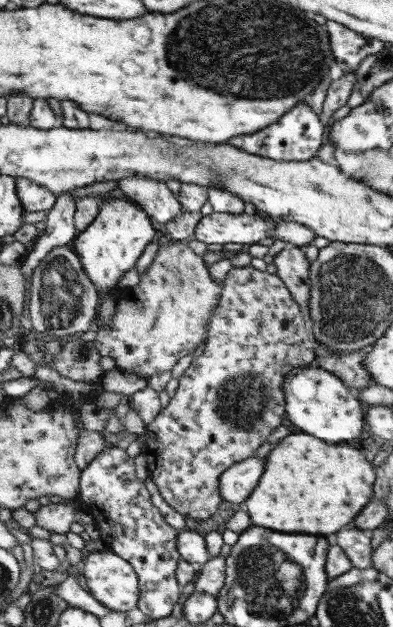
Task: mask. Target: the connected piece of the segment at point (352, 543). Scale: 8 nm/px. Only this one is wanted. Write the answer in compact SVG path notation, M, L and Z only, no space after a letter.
M354 526L339 532L337 536L336 544L341 546L355 568L365 569L372 564L374 551L369 531Z

